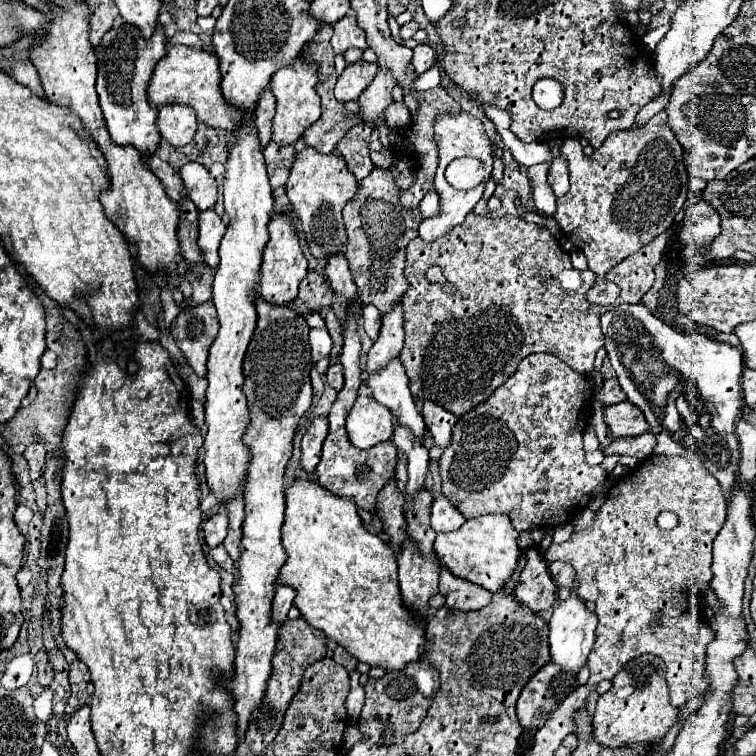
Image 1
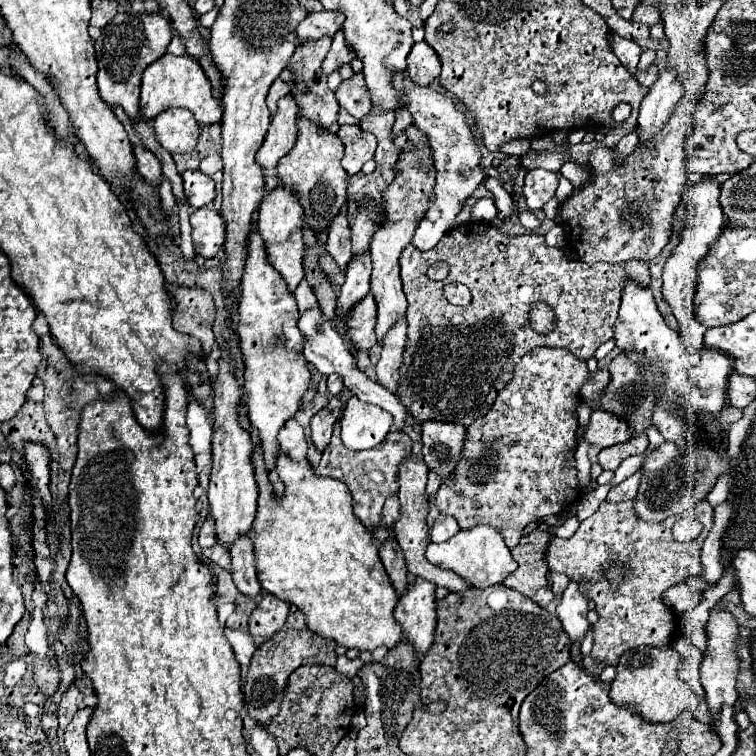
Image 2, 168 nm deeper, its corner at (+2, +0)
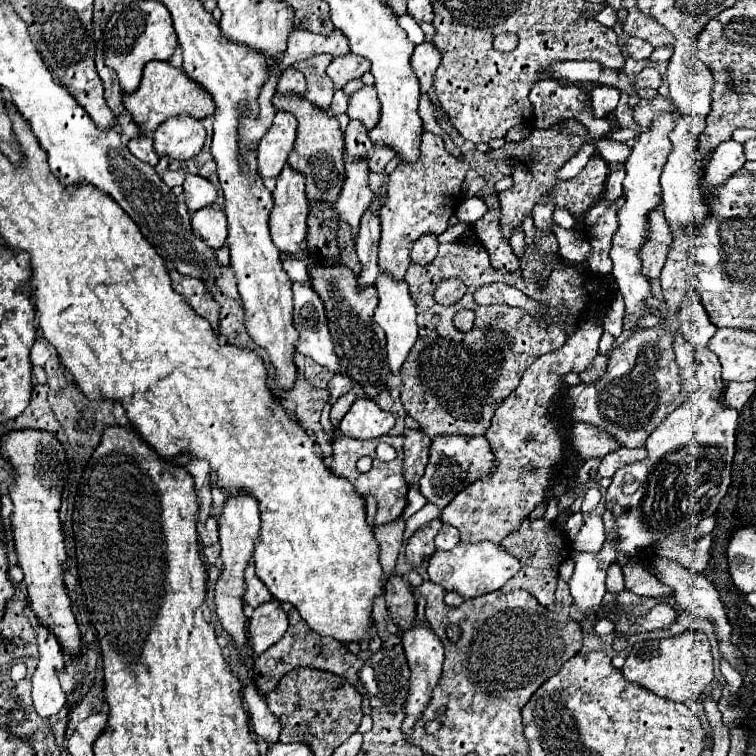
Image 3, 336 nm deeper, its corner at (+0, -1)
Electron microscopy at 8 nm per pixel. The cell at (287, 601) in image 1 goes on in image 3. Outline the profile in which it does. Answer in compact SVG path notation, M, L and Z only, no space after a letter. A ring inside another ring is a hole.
M277 600L261 604L249 618L249 640L253 646L253 658L261 656L269 646L279 642L287 630L287 614Z

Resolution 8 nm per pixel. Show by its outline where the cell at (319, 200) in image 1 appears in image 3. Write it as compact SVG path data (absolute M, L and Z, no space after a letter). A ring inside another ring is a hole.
M273 96L273 106L275 110L291 112L299 122L295 146L289 152L287 162L291 168L305 174L307 198L311 202L317 200L317 202L333 204L339 198L341 186L345 180L345 166L343 166L345 146L343 146L343 132L339 130L337 118L331 116L329 112L321 112L321 108L317 108L315 104L309 104L309 100L305 100L303 96Z

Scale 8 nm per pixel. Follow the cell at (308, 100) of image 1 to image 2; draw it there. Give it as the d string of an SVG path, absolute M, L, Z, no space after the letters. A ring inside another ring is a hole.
M291 95L279 99L277 113L271 119L271 127L257 153L257 161L263 167L277 165L279 159L291 151L297 139L297 119L299 119L299 105L295 103L295 99Z

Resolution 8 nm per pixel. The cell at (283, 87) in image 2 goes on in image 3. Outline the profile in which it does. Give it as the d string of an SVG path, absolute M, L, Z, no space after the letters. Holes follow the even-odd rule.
M287 68L281 72L277 82L277 92L281 94L303 94L305 92L305 76L295 68Z

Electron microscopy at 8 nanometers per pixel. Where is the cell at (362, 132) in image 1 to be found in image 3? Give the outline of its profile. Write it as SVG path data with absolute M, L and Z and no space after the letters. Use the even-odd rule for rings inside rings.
M351 120L347 130L345 130L345 150L347 156L357 160L357 158L365 158L367 150L373 146L373 142L369 140L367 128L359 122L359 120Z

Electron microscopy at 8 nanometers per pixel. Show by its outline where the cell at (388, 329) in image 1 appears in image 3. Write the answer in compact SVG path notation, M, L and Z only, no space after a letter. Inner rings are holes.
M423 132L421 156L413 164L399 164L395 172L389 176L389 196L381 212L381 242L379 242L379 266L389 272L393 278L401 280L405 276L407 266L411 264L411 248L413 244L425 236L439 236L447 230L449 218L455 214L459 202L463 200L461 184L465 180L465 172L469 170L469 162L463 158L455 158L447 152L441 136L431 132Z

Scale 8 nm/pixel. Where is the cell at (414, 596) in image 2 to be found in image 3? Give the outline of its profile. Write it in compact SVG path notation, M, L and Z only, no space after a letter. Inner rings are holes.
M415 622L415 626L407 632L401 632L401 642L403 642L403 650L405 650L405 658L411 670L409 676L409 692L405 698L405 720L401 724L401 732L403 736L409 736L409 732L413 732L413 724L421 718L423 710L427 708L429 700L431 700L431 692L441 676L441 666L443 666L443 644L439 642L439 638L433 634L433 630L429 626L423 626L421 622Z

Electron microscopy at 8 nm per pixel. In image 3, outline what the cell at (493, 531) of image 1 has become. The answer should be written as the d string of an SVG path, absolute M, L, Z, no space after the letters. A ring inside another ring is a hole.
M461 542L453 550L439 550L431 556L427 574L429 580L443 586L449 592L457 592L463 598L477 598L481 594L489 594L499 590L513 574L521 568L519 560L515 556L509 556L499 544L493 542L477 542L477 544L467 544Z

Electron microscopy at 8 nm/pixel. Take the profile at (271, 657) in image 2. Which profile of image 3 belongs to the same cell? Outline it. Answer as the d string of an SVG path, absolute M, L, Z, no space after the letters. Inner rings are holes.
M295 608L289 610L287 616L289 616L289 628L287 628L285 636L277 644L273 644L269 650L265 650L259 658L255 658L253 670L255 670L255 686L259 688L259 692L263 696L267 696L279 684L279 680L297 666L329 670L337 676L343 676L349 684L355 686L359 680L359 676L357 676L359 674L359 656L351 654L343 642L339 642L335 638L321 638L313 630L309 630L307 624L303 622L301 614ZM263 678L265 678L265 682L263 682Z

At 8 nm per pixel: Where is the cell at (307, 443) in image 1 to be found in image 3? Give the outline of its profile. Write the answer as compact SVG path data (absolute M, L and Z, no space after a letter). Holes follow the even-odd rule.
M347 392L345 396L341 396L333 406L331 406L331 422L333 422L333 426L339 426L339 422L341 422L341 418L347 414L347 410L351 408L351 404L355 402L355 392Z

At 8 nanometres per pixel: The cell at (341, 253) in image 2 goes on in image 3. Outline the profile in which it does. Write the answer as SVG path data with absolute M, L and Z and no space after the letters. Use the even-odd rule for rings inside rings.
M349 160L345 164L345 184L341 198L335 202L341 220L351 224L353 234L359 232L359 220L369 208L373 192L369 188L369 166L367 160Z

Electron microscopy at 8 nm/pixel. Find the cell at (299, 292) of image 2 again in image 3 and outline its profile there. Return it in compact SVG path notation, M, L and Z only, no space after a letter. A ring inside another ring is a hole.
M281 256L281 260L283 260L283 270L289 274L291 280L297 280L297 282L311 286L305 260L291 260L291 256Z

